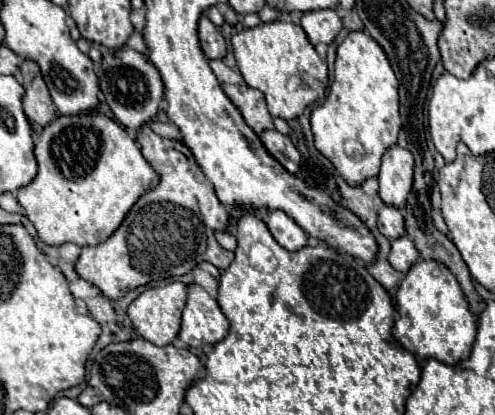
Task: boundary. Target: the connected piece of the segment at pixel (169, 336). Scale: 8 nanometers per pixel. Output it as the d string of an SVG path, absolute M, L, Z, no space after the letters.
M175 281L175 283L169 283L165 287L149 289L149 291L141 293L129 305L129 311L127 313L129 313L129 319L133 323L133 329L141 337L145 337L153 345L169 345L179 335L179 329L181 329L181 313L185 309L185 301L187 301L187 287L183 283L179 283L179 281Z

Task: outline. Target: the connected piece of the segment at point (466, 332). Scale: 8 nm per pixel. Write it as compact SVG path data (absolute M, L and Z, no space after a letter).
M417 261L397 289L397 317L393 325L393 337L401 349L413 353L419 361L437 359L445 365L455 365L471 353L471 341L475 341L475 315L469 311L467 299L449 273L449 269L437 261Z

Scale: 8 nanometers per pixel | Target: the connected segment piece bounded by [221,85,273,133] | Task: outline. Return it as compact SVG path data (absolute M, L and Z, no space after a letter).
M221 85L233 105L241 111L245 123L255 131L261 133L273 127L273 117L265 107L265 97L261 91L251 89L247 85Z

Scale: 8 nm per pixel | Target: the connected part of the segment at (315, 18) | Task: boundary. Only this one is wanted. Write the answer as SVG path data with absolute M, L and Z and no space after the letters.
M319 9L303 13L301 27L305 29L309 41L313 45L317 43L333 43L337 33L343 29L341 17L335 13L335 9Z

